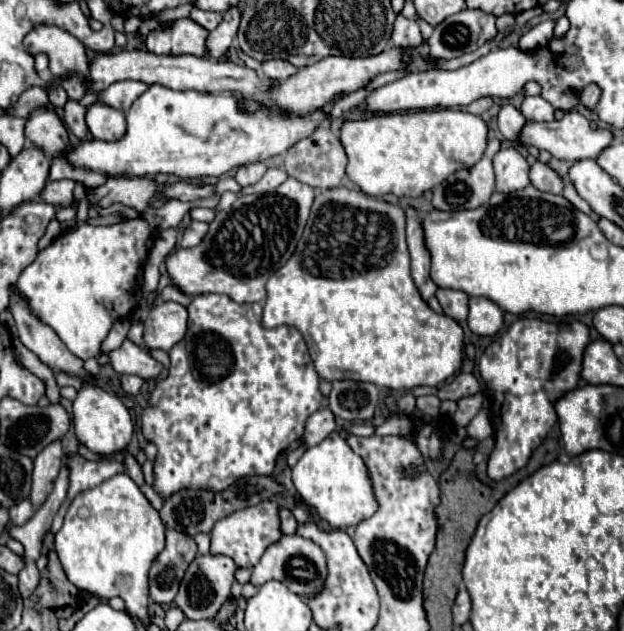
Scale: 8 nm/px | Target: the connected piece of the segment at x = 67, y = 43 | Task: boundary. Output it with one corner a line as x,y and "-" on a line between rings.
40,24
28,32
24,46
26,50
30,50
30,54
46,52
50,58
52,76
68,76
68,80
62,84
68,92
68,98
82,100
82,96
86,94
86,90
82,90
82,76
86,76
88,58
84,44
78,38
58,26

